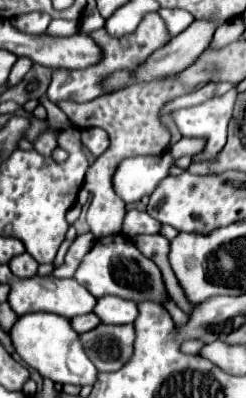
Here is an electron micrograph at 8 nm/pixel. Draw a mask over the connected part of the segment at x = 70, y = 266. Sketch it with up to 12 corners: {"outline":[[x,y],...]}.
{"outline":[[91,233],[79,235],[65,255],[55,277],[73,277],[83,255],[95,243]]}

